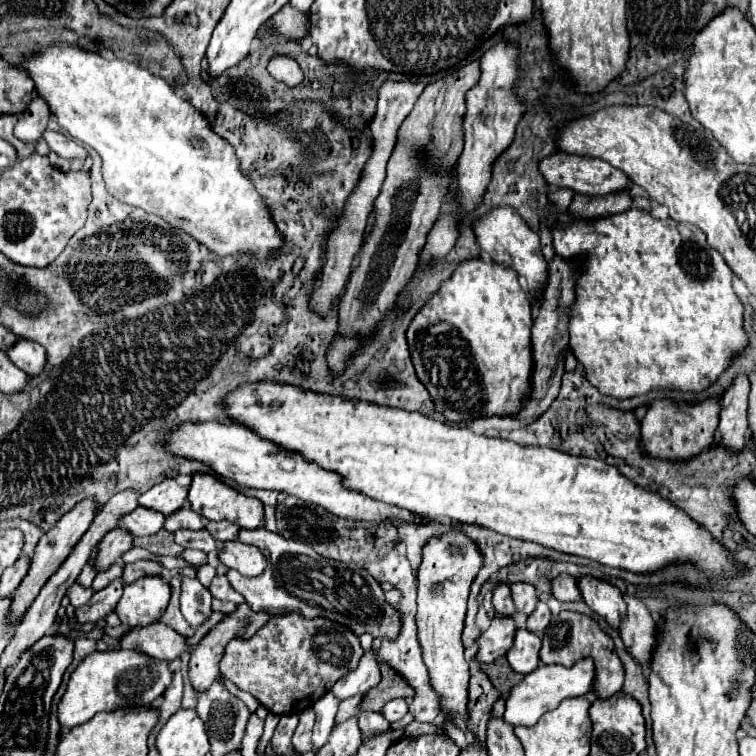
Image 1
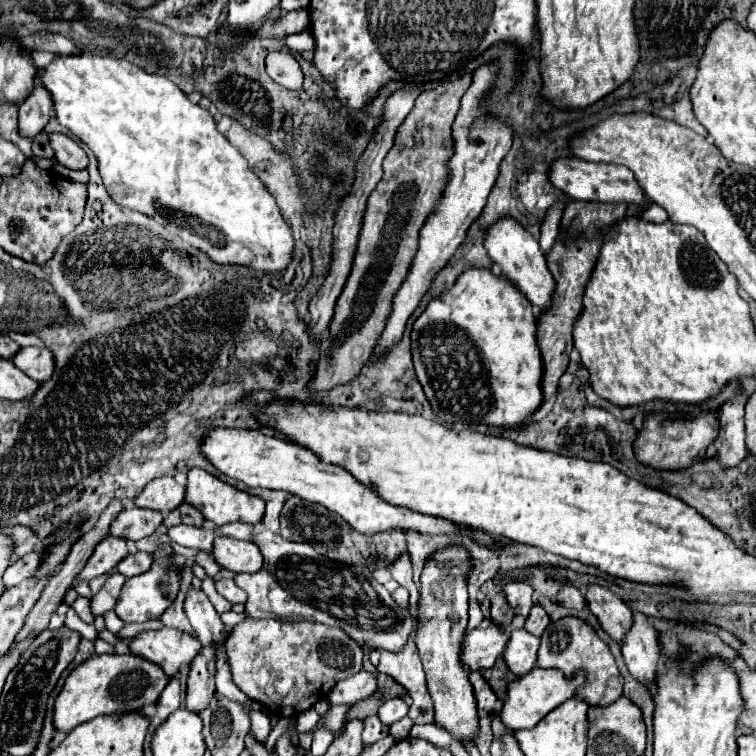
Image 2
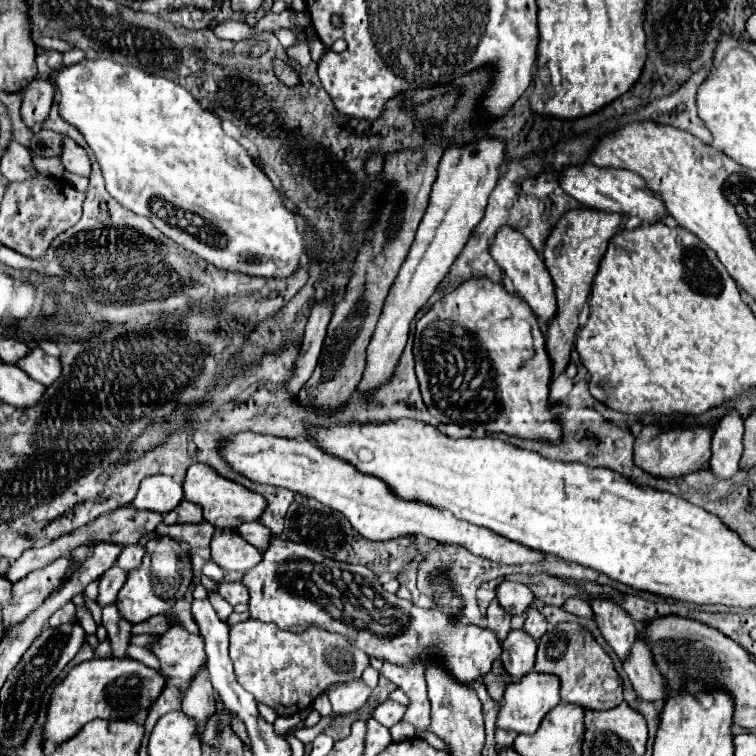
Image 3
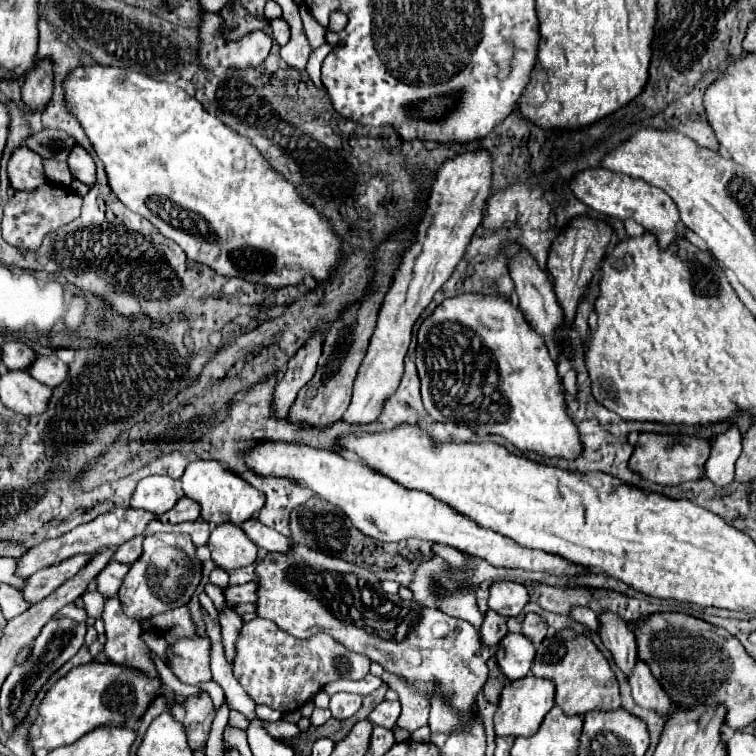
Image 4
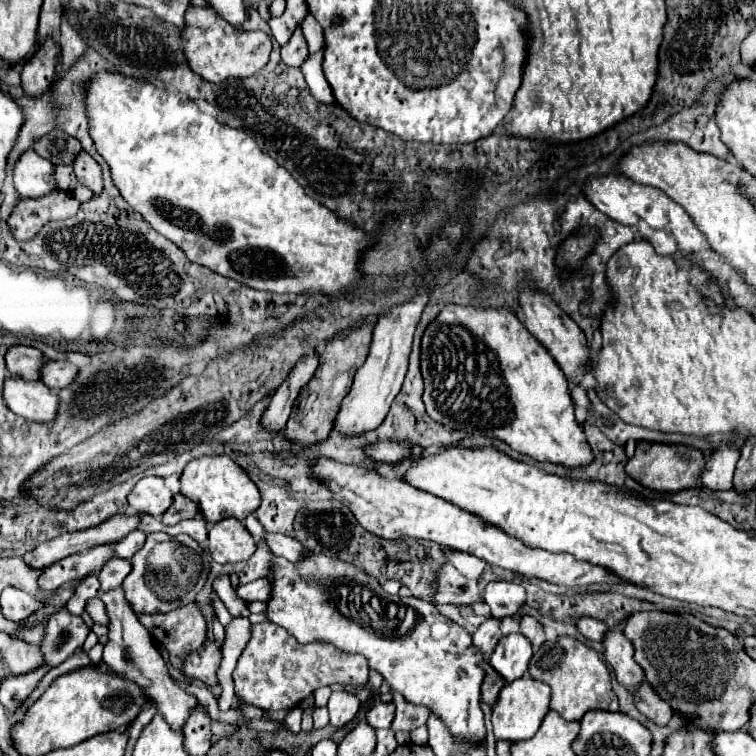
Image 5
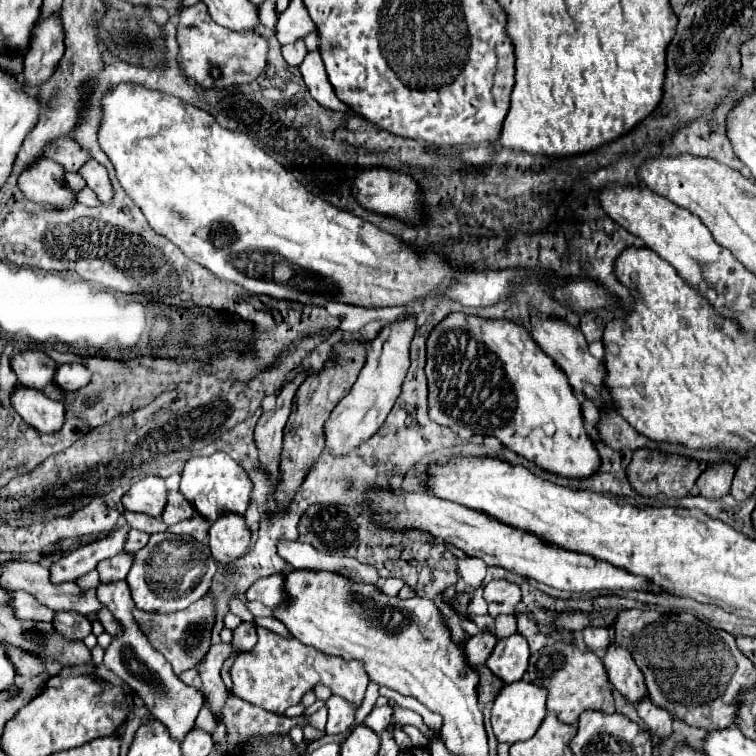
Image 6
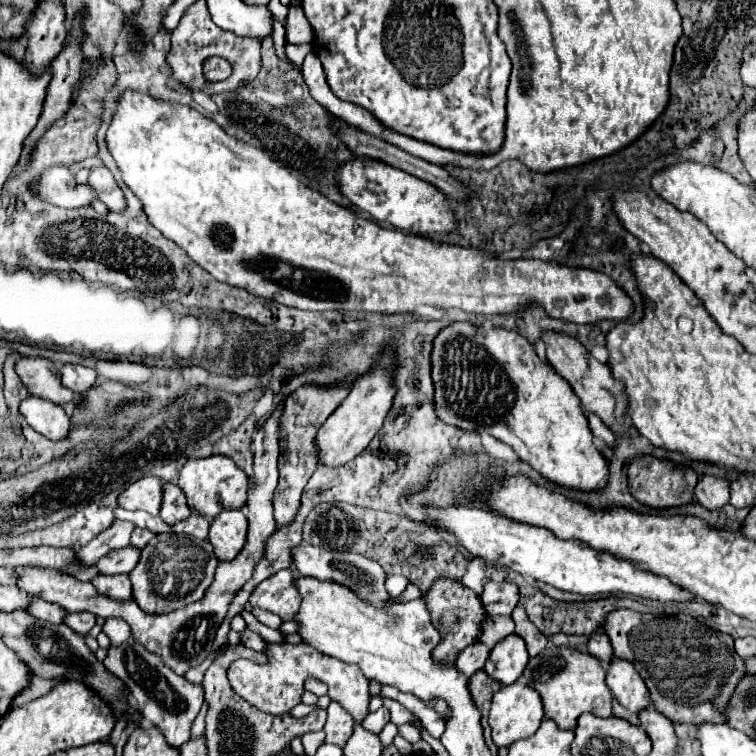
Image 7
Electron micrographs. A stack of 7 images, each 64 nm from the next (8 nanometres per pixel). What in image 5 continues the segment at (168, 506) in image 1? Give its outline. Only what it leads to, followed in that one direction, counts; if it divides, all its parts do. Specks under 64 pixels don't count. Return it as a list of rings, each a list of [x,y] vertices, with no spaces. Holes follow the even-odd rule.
[[[158,476],[142,478],[128,494],[128,506],[136,512],[150,516],[162,516],[170,504],[172,504],[172,492],[164,484],[164,478]]]

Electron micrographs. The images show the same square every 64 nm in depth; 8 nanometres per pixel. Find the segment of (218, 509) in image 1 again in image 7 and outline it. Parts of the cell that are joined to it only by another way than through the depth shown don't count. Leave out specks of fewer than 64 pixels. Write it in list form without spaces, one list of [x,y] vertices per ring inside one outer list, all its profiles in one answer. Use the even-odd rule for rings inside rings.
[[[214,454],[208,458],[190,458],[178,476],[178,486],[186,494],[188,506],[194,514],[202,514],[206,518],[218,516],[222,510],[228,508],[244,508],[246,506],[246,492],[250,486],[248,476],[228,458],[222,454]]]

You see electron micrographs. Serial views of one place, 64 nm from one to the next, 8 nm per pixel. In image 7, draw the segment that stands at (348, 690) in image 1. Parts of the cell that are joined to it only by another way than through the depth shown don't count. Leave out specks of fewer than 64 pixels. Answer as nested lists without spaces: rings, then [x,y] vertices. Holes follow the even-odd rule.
[[[330,702],[328,720],[326,720],[326,726],[324,726],[326,742],[344,748],[348,738],[352,736],[352,730],[354,730],[352,716],[338,702]]]

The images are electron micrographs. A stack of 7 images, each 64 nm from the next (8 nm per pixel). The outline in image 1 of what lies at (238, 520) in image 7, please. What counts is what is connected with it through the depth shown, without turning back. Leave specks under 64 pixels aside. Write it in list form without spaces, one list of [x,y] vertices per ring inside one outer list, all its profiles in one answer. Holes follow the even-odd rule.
[[[240,540],[224,542],[222,548],[218,550],[218,560],[226,568],[234,568],[244,576],[258,576],[266,566],[264,556],[256,546],[242,544]]]

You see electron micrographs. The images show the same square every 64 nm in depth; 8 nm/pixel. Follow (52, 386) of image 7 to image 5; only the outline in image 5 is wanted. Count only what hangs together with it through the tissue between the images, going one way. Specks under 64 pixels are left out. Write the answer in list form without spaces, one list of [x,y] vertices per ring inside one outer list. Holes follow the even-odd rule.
[[[12,346],[6,352],[6,366],[12,376],[20,376],[26,382],[40,380],[42,368],[48,364],[48,358],[38,350],[30,346]]]

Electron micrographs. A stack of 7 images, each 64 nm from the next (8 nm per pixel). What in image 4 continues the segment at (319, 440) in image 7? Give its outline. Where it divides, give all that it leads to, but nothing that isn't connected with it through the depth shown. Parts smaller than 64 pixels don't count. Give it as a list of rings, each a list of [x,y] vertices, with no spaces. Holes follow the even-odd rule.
[[[486,150],[466,152],[448,160],[432,186],[430,208],[420,222],[416,244],[404,254],[400,270],[388,290],[378,314],[376,330],[370,338],[368,354],[358,370],[354,382],[354,394],[348,410],[340,418],[346,424],[374,424],[378,422],[386,400],[396,392],[404,374],[404,358],[410,346],[410,336],[416,320],[430,304],[434,292],[452,276],[458,262],[464,258],[466,246],[474,230],[482,222],[482,212],[490,196],[490,154]]]

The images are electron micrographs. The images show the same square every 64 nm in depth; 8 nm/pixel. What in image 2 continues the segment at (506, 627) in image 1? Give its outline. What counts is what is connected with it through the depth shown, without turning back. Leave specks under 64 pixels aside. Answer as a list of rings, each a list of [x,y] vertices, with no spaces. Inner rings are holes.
[[[488,626],[484,630],[466,630],[460,650],[460,662],[468,672],[492,668],[496,658],[504,652],[510,634],[500,630],[500,626]]]

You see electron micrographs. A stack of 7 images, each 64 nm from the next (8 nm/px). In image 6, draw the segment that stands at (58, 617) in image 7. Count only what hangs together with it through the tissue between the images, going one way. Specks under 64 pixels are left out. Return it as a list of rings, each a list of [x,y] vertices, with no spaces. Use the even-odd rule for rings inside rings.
[[[14,592],[14,600],[10,604],[16,614],[20,614],[20,618],[28,618],[28,620],[42,620],[42,622],[52,622],[56,612],[50,610],[48,606],[42,606],[36,602],[36,598],[32,598],[28,592]]]

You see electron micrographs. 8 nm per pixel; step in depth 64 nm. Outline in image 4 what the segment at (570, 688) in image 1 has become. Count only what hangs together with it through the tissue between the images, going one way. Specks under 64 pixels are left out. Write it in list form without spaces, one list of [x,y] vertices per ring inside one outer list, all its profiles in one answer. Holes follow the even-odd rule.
[[[526,676],[520,680],[510,682],[500,696],[498,702],[498,710],[494,714],[494,732],[496,736],[532,736],[538,732],[544,716],[548,714],[548,710],[554,706],[554,686],[552,682],[544,680],[544,678],[536,678],[536,676]]]

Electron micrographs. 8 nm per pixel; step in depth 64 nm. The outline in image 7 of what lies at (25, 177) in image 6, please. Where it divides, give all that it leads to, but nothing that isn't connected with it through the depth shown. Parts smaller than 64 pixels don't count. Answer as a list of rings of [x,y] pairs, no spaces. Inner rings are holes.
[[[60,166],[44,174],[36,192],[44,200],[60,208],[84,208],[84,206],[92,206],[92,202],[96,200],[96,192],[88,182],[78,184],[74,174]]]

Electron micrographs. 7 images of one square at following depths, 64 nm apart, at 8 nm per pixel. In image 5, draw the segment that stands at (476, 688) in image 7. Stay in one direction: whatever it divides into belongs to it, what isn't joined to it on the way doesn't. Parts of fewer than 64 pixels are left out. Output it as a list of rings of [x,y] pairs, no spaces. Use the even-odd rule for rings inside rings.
[[[480,662],[480,668],[486,670],[486,678],[482,682],[482,702],[492,706],[506,682],[504,682],[504,678],[500,678],[500,674],[496,674],[496,670],[492,670],[488,666],[488,662]]]

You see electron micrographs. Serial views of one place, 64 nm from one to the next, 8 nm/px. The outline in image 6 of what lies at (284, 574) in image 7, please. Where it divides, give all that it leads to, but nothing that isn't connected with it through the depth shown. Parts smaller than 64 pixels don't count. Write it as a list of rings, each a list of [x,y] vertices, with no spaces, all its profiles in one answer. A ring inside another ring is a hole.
[[[274,574],[274,576],[268,576],[268,578],[262,578],[260,582],[254,582],[250,586],[250,590],[246,592],[246,598],[248,602],[252,600],[260,600],[264,606],[270,606],[272,610],[274,608],[280,608],[286,604],[286,590],[284,590],[284,574]]]

